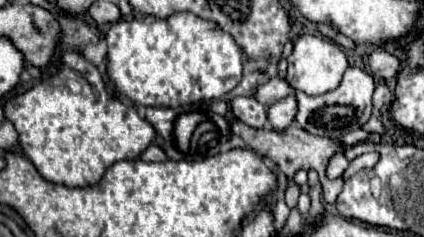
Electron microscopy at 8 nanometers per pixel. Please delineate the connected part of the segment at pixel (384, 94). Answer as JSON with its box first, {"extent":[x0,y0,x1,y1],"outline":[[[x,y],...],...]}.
{"extent":[374,85,392,109],"outline":[[[378,85],[374,91],[374,107],[382,109],[386,103],[392,103],[392,93],[386,85]]]}

